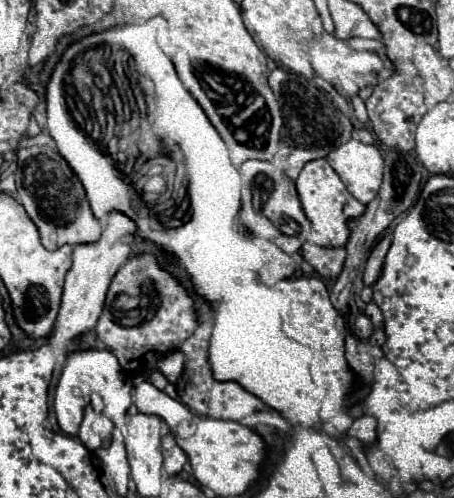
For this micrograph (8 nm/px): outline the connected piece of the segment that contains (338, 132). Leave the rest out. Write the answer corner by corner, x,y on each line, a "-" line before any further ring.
275,68
269,76
269,86
273,88
277,100
281,102
285,114
285,126
281,132
281,150
271,162
279,166
289,178
295,180
305,162
327,158
337,146
343,146
345,142
349,142
349,138
353,138
353,120
347,118
337,108
337,104
325,90
317,88
305,76
283,68

